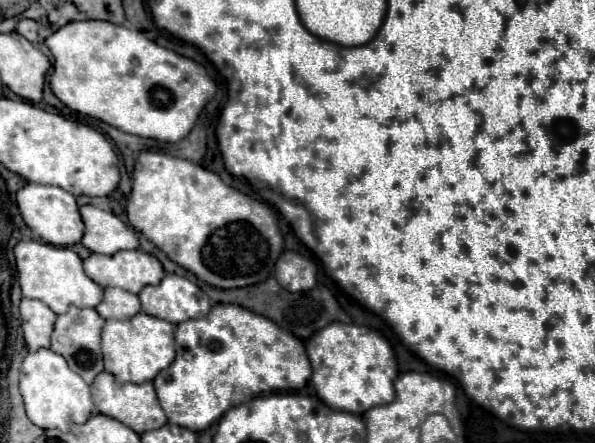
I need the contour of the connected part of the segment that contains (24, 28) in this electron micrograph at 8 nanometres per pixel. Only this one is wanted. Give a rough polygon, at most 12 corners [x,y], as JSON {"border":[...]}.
{"border":[[20,19],[16,31],[34,43],[38,23]]}

